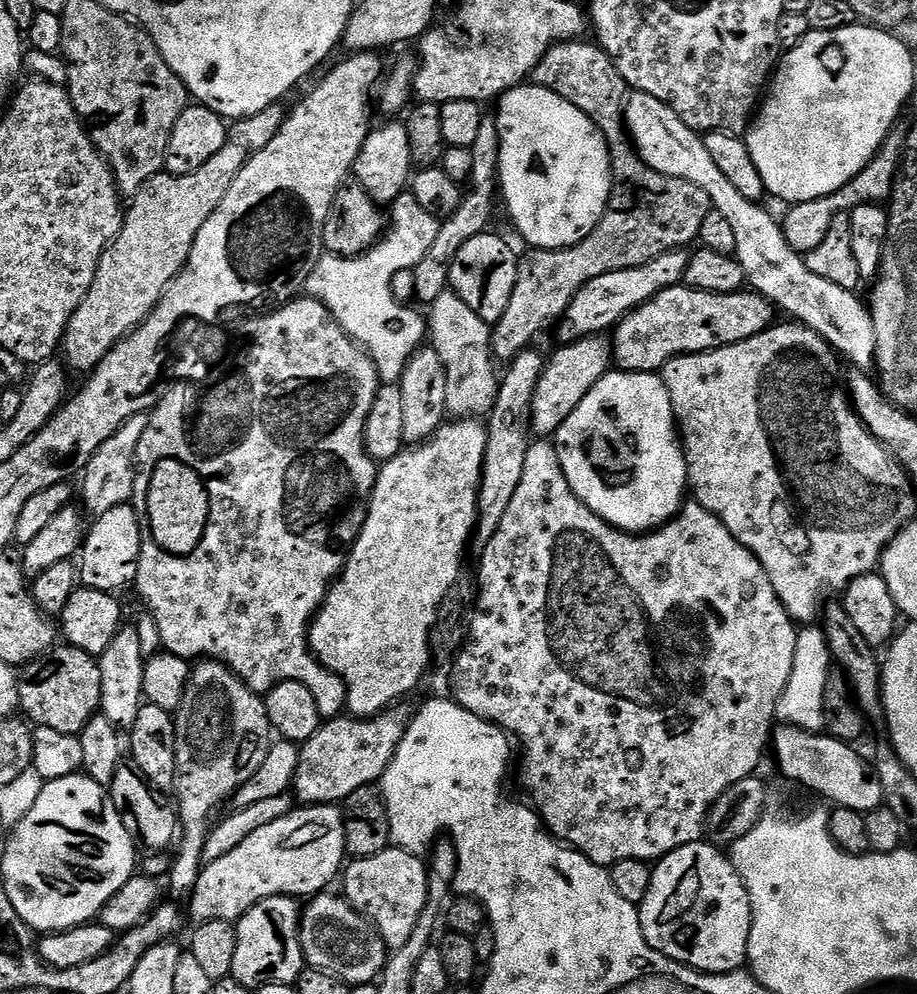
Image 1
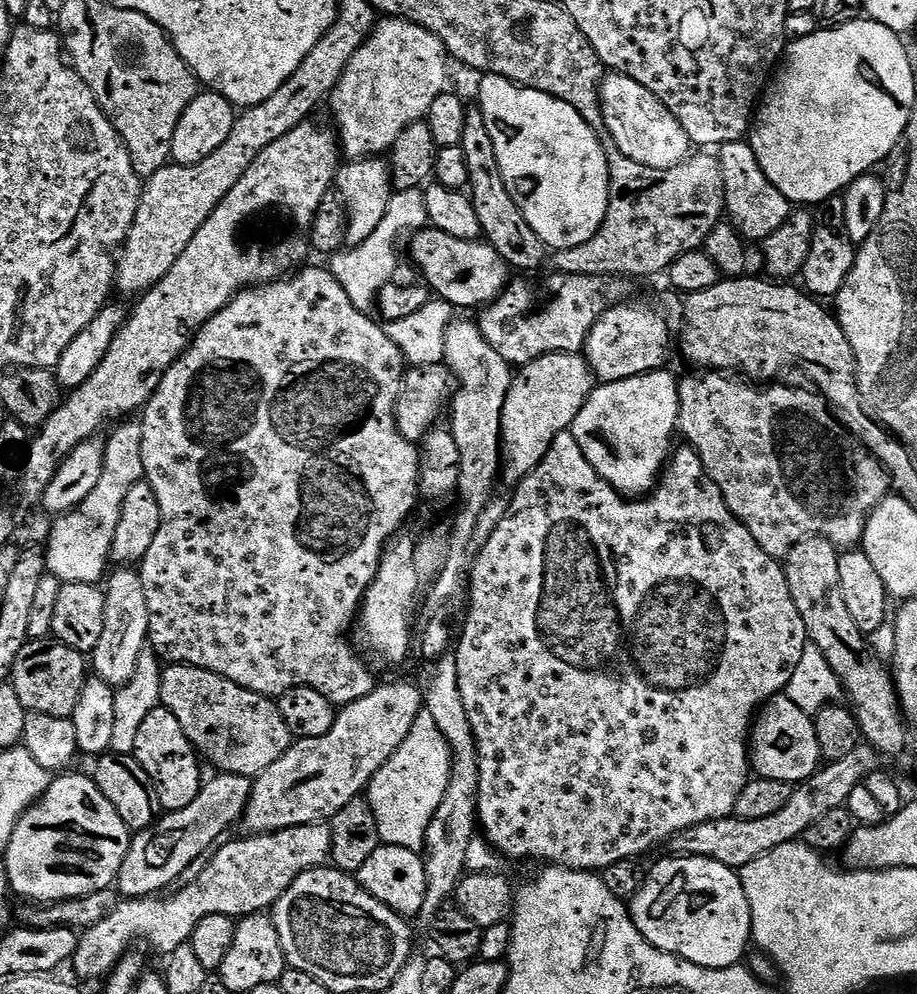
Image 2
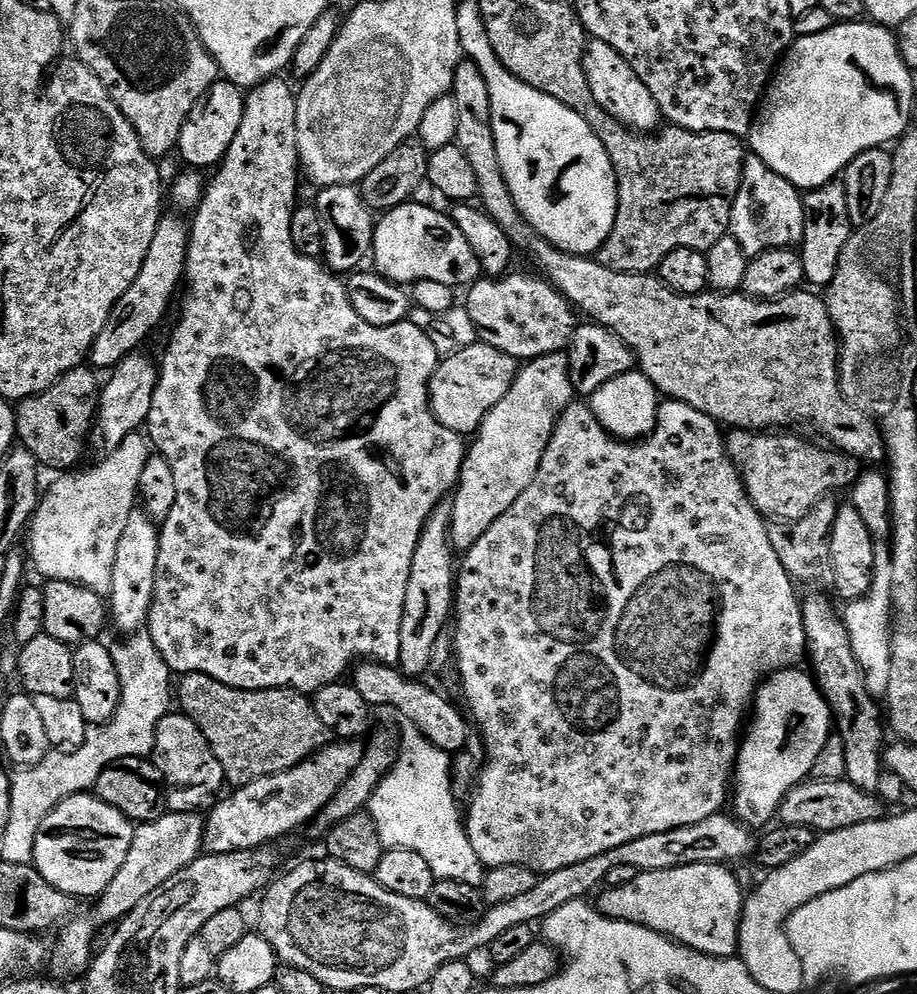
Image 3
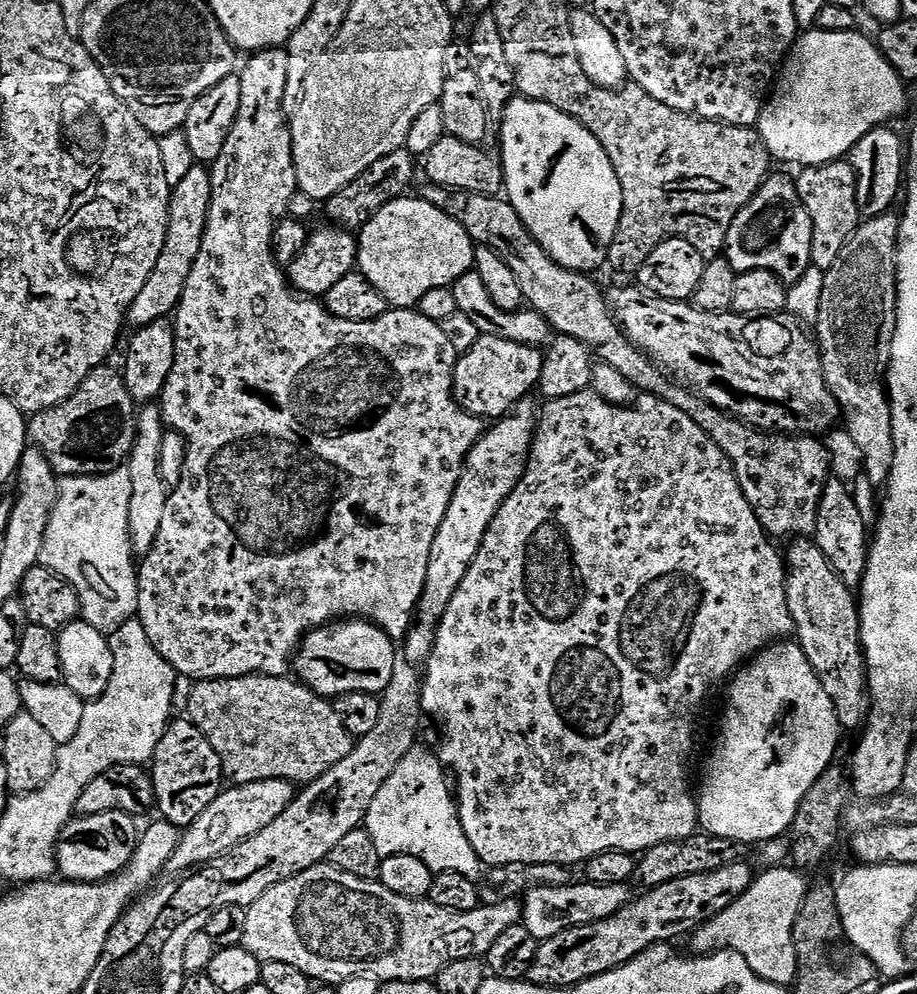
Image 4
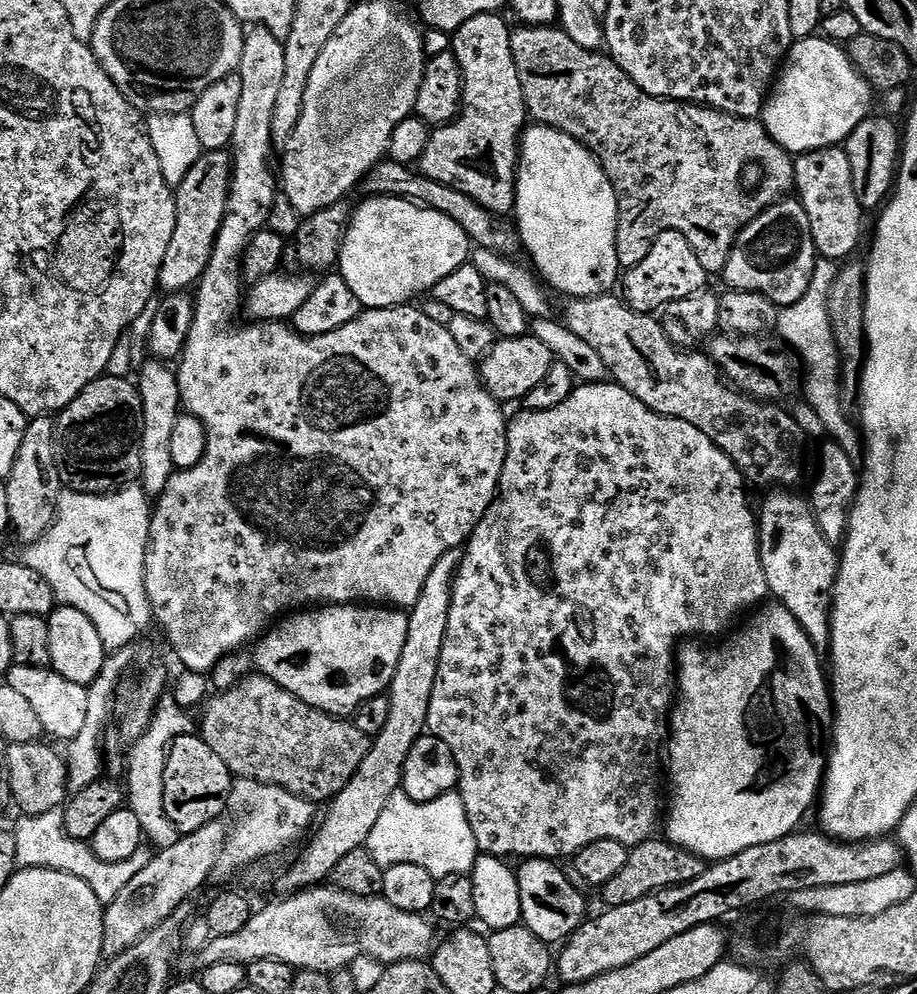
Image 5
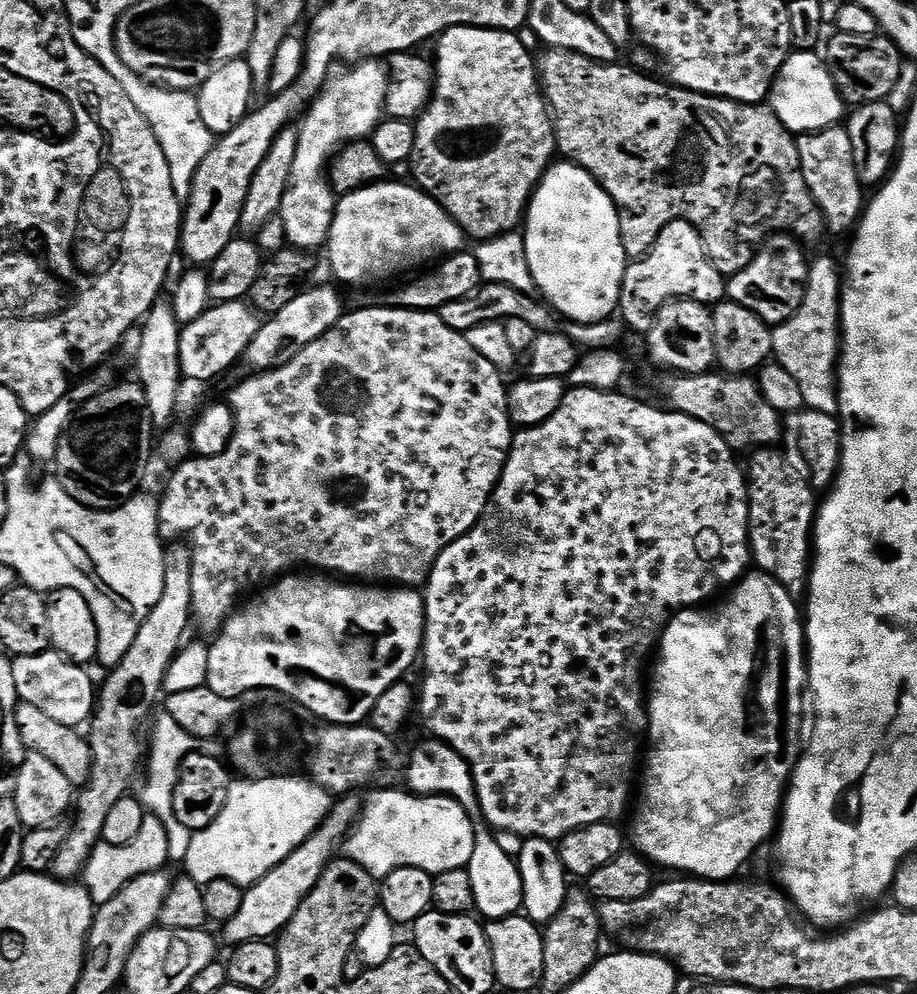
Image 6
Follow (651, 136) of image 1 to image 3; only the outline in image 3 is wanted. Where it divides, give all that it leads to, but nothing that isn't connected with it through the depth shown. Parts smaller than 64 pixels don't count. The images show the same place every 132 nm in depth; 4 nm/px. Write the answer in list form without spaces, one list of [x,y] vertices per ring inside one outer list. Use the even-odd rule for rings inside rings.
[[[589,39],[587,43],[588,48],[586,44],[582,52],[582,63],[584,77],[592,95],[592,103],[597,104],[601,110],[610,114],[629,130],[635,130],[641,134],[655,133],[662,124],[660,107],[658,102],[654,102],[654,94],[646,90],[642,78],[634,74],[630,62],[626,62],[626,58],[622,58],[622,54],[614,50],[614,46],[606,46],[606,42]]]

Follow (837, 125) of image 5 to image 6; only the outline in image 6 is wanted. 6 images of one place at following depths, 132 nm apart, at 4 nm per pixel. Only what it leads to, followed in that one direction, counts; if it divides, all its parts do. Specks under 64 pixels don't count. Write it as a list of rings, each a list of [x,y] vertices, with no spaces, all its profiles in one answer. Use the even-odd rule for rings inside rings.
[[[793,50],[786,58],[782,70],[778,70],[776,81],[772,84],[770,107],[778,122],[782,122],[784,129],[792,134],[821,132],[823,128],[834,128],[846,116],[845,102],[835,86],[828,65],[816,55],[815,51]]]

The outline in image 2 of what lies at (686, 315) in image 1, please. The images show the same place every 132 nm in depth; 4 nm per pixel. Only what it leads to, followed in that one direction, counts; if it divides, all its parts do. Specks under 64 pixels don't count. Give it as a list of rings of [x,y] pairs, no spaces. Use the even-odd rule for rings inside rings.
[[[617,302],[607,308],[594,322],[594,330],[586,338],[582,355],[600,384],[622,382],[626,378],[659,372],[665,367],[668,355],[674,352],[674,328],[652,304]]]

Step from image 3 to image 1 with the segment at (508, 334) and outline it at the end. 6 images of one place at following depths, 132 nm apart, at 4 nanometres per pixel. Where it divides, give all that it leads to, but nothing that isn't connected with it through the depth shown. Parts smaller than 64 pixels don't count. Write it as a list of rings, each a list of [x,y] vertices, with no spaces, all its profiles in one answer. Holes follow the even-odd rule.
[[[676,248],[673,252],[658,254],[658,258],[642,266],[634,266],[630,270],[614,270],[610,274],[601,274],[594,278],[594,282],[586,282],[586,286],[582,286],[578,294],[574,294],[570,306],[558,321],[559,343],[574,344],[588,336],[598,336],[615,328],[622,317],[630,314],[638,306],[650,302],[654,294],[681,283],[686,274],[688,257],[689,253],[685,249]]]

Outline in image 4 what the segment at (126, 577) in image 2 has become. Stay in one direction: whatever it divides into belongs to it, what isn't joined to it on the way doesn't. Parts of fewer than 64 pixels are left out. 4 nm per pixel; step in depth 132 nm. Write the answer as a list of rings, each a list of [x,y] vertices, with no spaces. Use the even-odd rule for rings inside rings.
[[[148,402],[139,409],[136,418],[136,437],[132,443],[132,450],[126,460],[126,467],[130,470],[130,542],[133,553],[142,558],[154,546],[154,538],[158,538],[158,529],[162,526],[162,513],[166,510],[170,489],[162,482],[162,474],[158,474],[158,454],[162,450],[162,438],[166,431],[164,415],[160,413],[155,403]]]

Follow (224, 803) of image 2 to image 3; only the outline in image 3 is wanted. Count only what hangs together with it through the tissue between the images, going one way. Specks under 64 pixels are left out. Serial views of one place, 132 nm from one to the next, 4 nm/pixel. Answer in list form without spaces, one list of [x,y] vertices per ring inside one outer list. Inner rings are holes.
[[[168,812],[154,822],[140,824],[132,839],[130,854],[126,854],[126,862],[122,862],[122,870],[114,874],[110,886],[106,886],[106,890],[95,901],[97,904],[92,912],[93,921],[80,914],[59,929],[60,937],[56,944],[54,940],[50,952],[51,975],[83,977],[94,956],[92,939],[96,936],[96,924],[115,925],[128,916],[130,910],[138,906],[138,902],[153,896],[167,880],[174,878],[174,874],[193,864],[204,846],[205,823],[205,817],[194,812]]]

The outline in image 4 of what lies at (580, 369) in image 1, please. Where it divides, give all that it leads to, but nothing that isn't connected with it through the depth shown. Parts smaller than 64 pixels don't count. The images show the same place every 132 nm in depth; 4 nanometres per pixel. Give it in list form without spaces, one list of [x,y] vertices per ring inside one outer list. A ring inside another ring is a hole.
[[[531,399],[522,400],[508,415],[495,421],[466,458],[454,498],[450,498],[450,510],[446,510],[438,534],[434,534],[434,546],[430,546],[430,566],[426,566],[422,598],[414,613],[415,623],[424,627],[421,629],[434,630],[440,624],[446,606],[450,606],[458,586],[462,586],[462,578],[466,578],[466,570],[470,570],[486,538],[486,530],[490,530],[490,522],[494,522],[502,502],[510,498],[514,486],[524,477],[538,419],[537,405],[532,403]]]

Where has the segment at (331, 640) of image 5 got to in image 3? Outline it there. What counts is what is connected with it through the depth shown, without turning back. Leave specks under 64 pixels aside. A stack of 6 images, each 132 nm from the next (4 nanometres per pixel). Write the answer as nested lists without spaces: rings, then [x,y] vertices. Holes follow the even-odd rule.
[[[360,662],[351,669],[350,682],[366,698],[370,706],[385,704],[388,708],[397,708],[407,723],[413,724],[434,746],[449,754],[457,754],[468,744],[469,721],[448,700],[440,696],[428,696],[420,682],[409,682],[395,667],[375,662]]]

